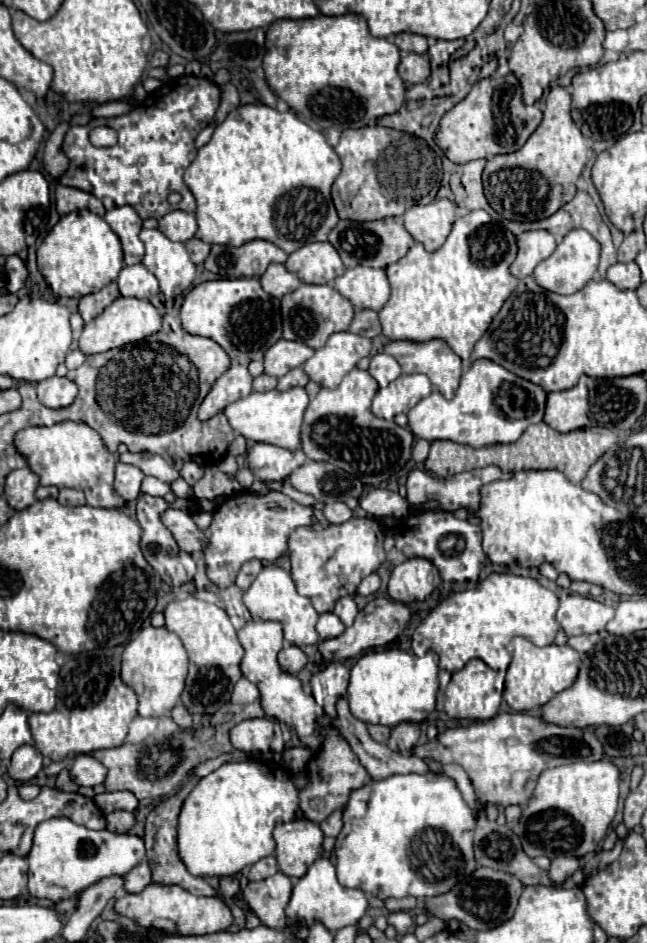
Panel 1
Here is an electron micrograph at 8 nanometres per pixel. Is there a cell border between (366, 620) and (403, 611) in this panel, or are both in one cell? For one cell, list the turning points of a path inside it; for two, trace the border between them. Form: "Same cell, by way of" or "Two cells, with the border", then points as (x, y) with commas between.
Same cell, by way of (384, 612)

